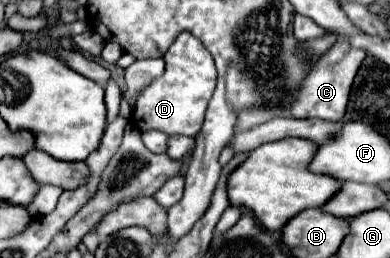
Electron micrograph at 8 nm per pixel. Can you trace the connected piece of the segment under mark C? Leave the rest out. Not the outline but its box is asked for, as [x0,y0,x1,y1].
[291,42,365,122]

